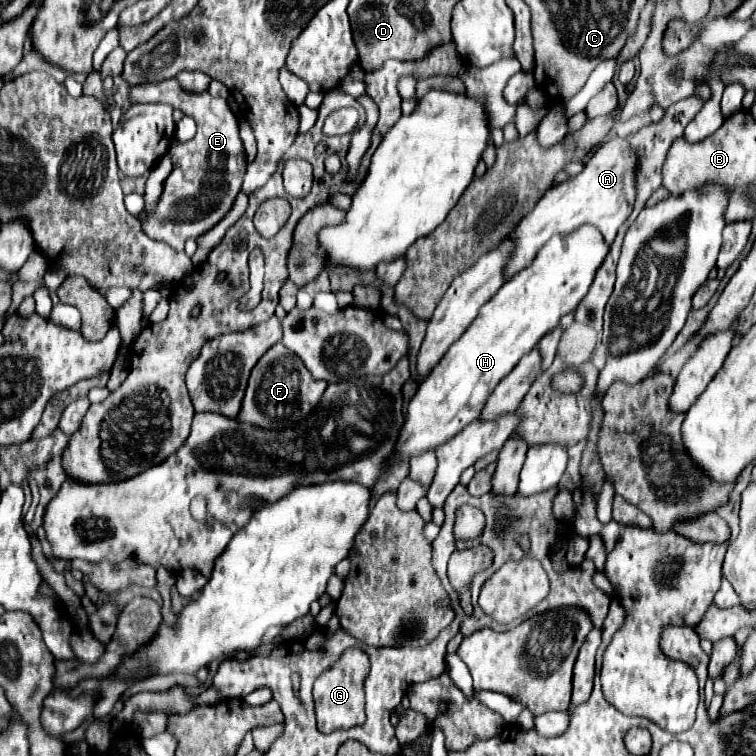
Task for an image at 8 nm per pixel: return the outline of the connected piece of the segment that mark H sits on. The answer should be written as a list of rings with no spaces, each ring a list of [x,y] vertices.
[[[581,225],[569,235],[555,235],[547,241],[535,259],[515,273],[515,277],[511,277],[503,289],[479,309],[477,319],[419,385],[409,403],[407,421],[401,429],[393,459],[435,449],[475,421],[501,377],[507,375],[543,335],[555,329],[563,315],[577,309],[607,253],[609,245],[593,225]]]

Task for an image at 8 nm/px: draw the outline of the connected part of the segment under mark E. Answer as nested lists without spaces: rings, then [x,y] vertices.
[[[167,79],[151,85],[129,87],[131,103],[171,103],[197,123],[197,135],[191,141],[173,145],[173,171],[163,185],[161,199],[151,217],[143,217],[143,231],[155,241],[169,243],[173,249],[183,249],[189,237],[199,237],[219,223],[233,207],[241,181],[247,171],[245,149],[239,137],[237,117],[221,97],[211,97],[207,91],[191,93],[179,87],[177,79]]]

